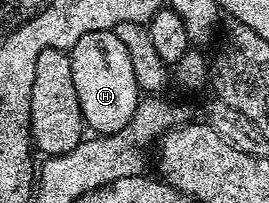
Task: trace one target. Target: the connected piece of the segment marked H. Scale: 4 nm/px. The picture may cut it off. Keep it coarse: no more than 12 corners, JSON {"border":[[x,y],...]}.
{"border":[[116,30],[89,31],[69,55],[84,126],[133,120],[131,57]]}

